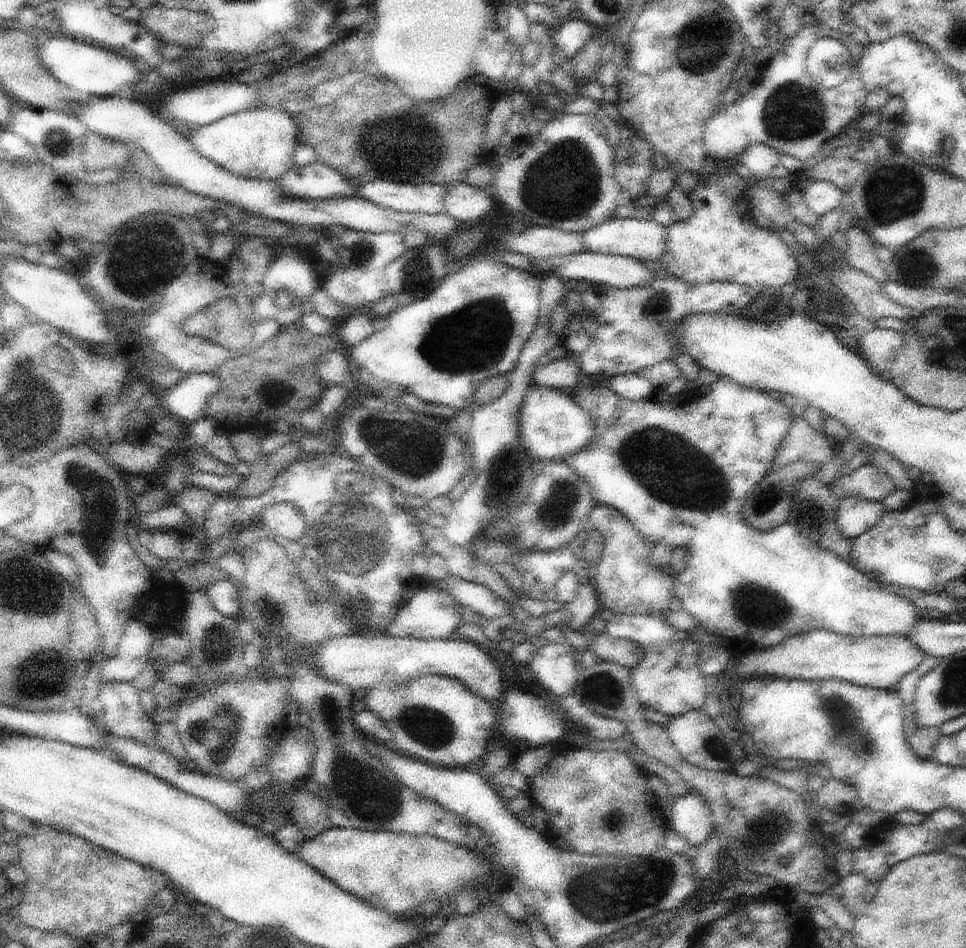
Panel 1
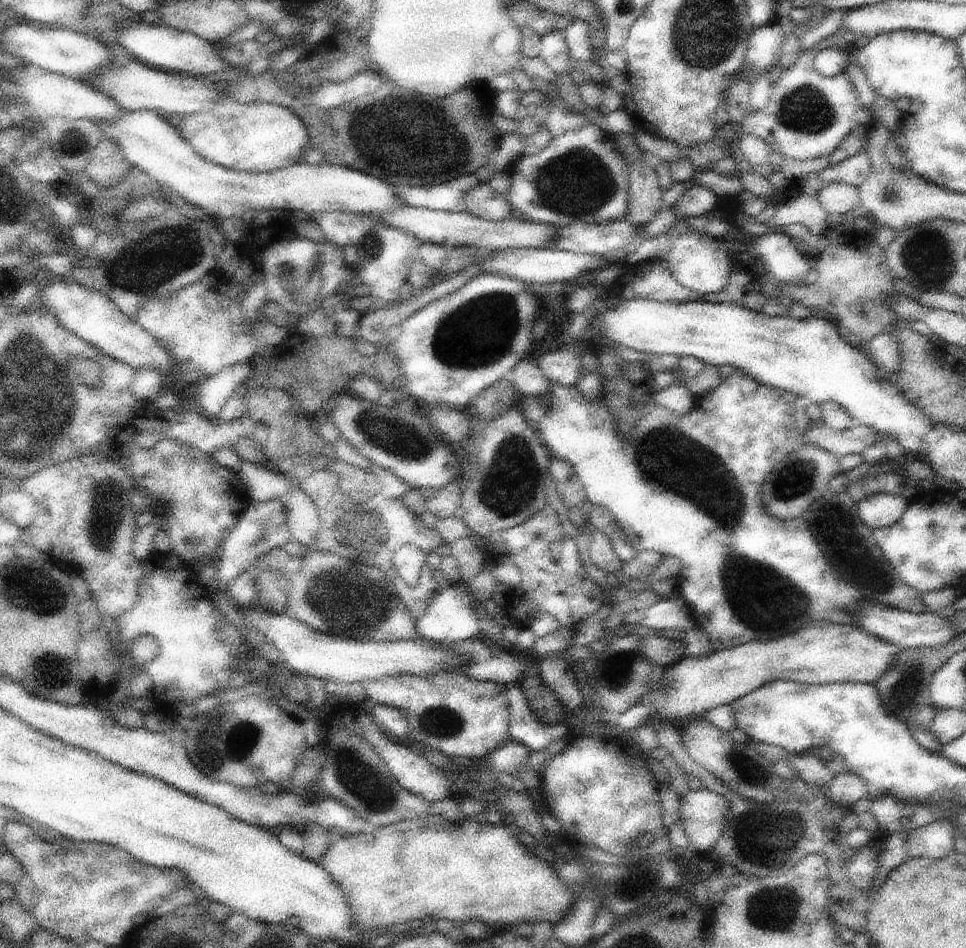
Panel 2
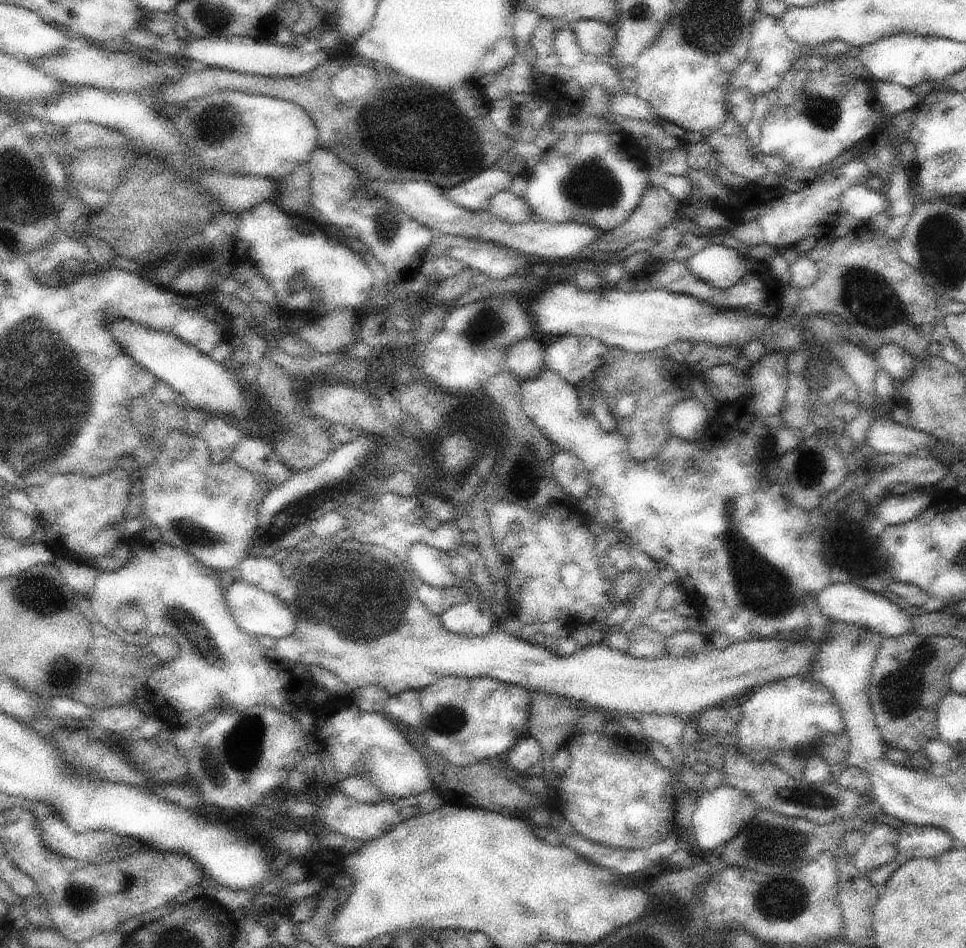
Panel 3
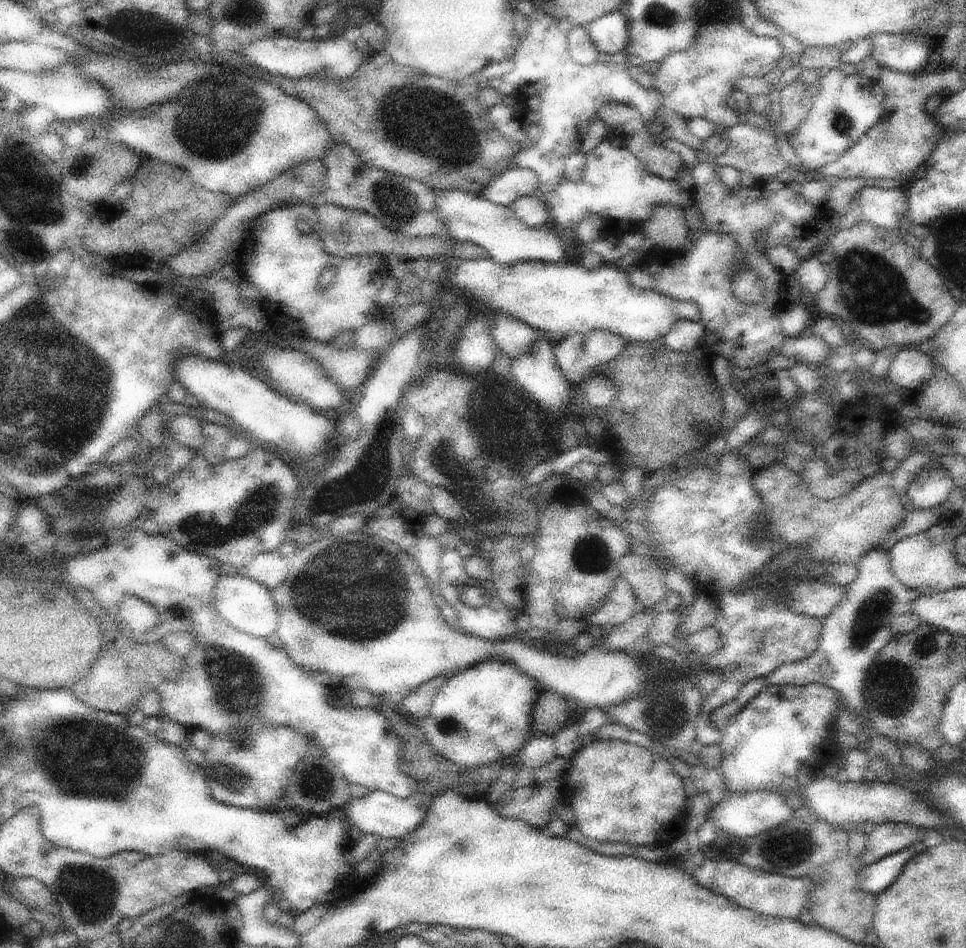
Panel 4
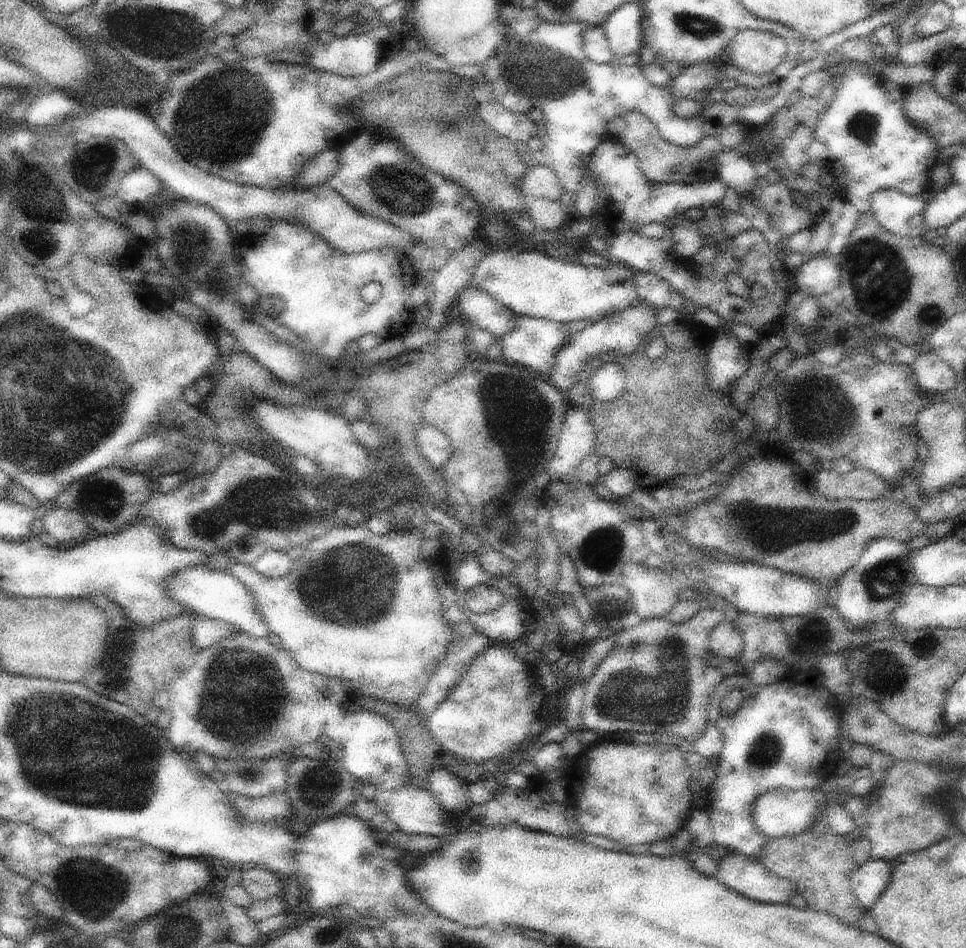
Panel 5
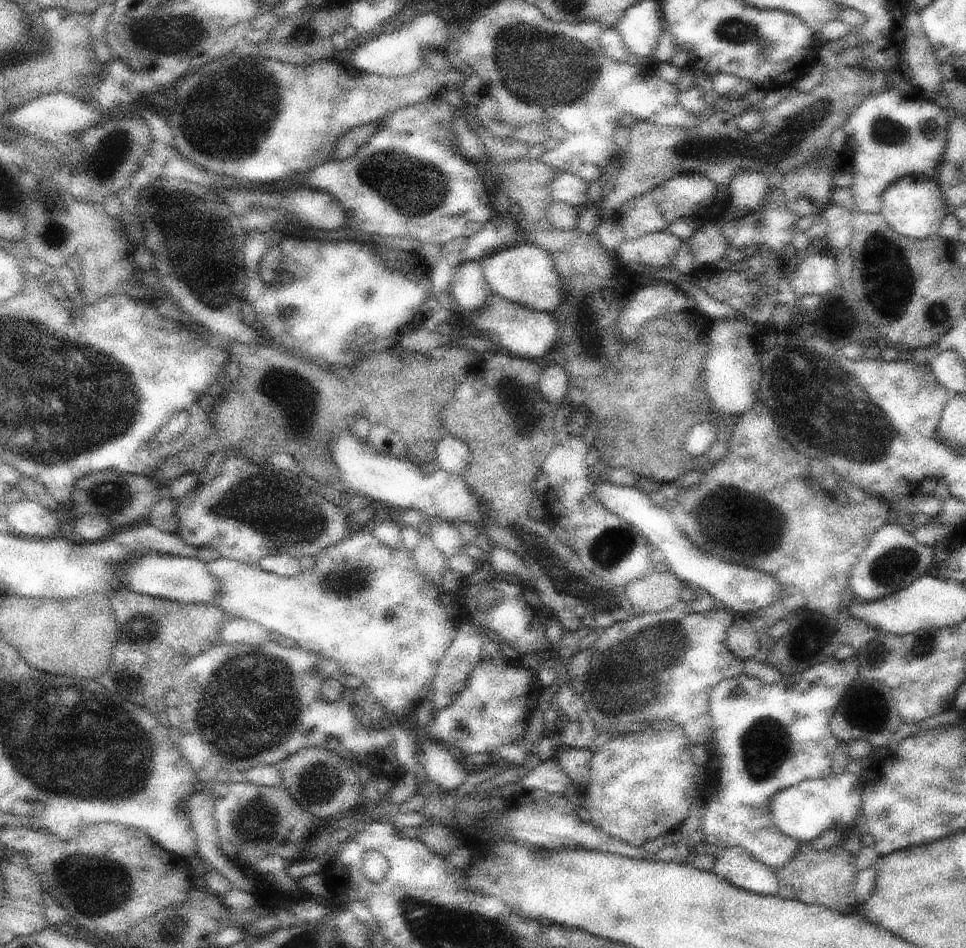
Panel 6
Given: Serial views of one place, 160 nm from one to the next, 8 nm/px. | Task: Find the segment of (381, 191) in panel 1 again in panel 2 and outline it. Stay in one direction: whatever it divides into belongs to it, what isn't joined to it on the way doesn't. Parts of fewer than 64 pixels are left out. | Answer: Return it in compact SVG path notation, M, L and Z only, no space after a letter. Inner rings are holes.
M472 173L439 185L399 185L397 191L410 207L458 212L467 210L467 194L480 185L480 178Z

